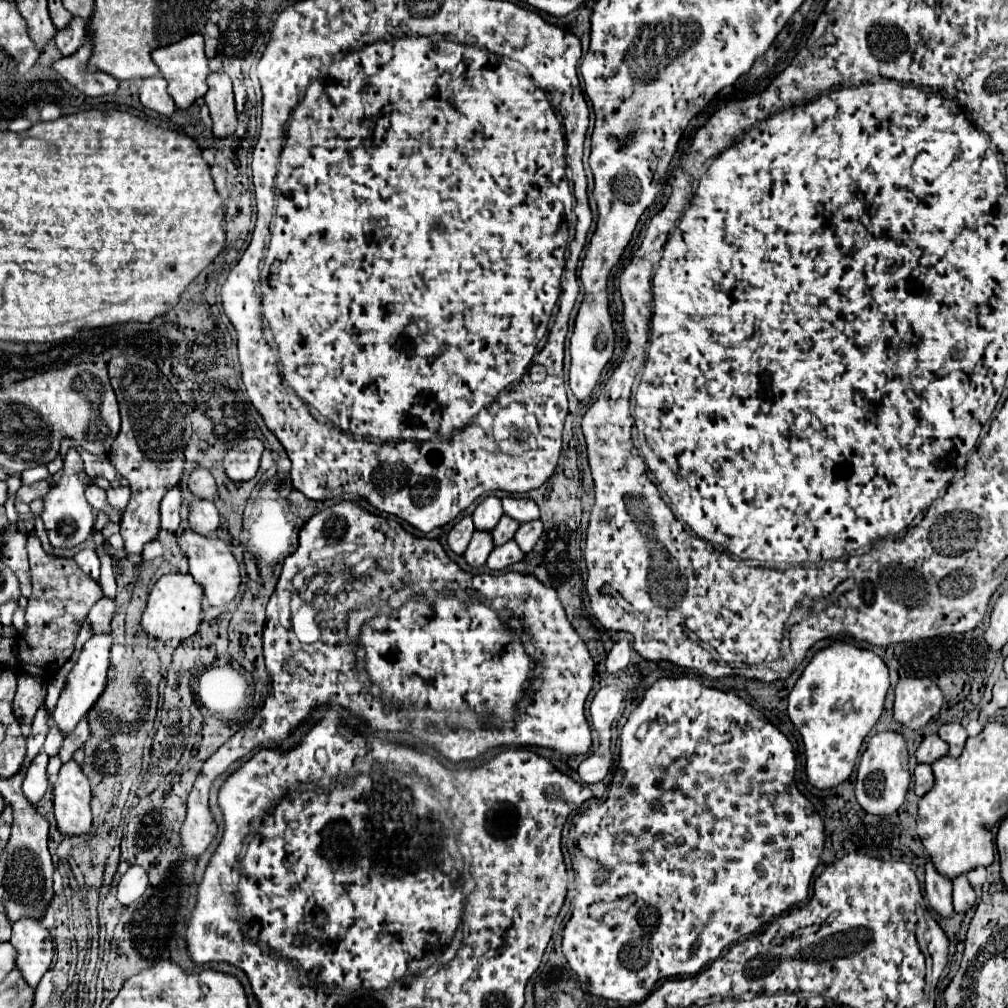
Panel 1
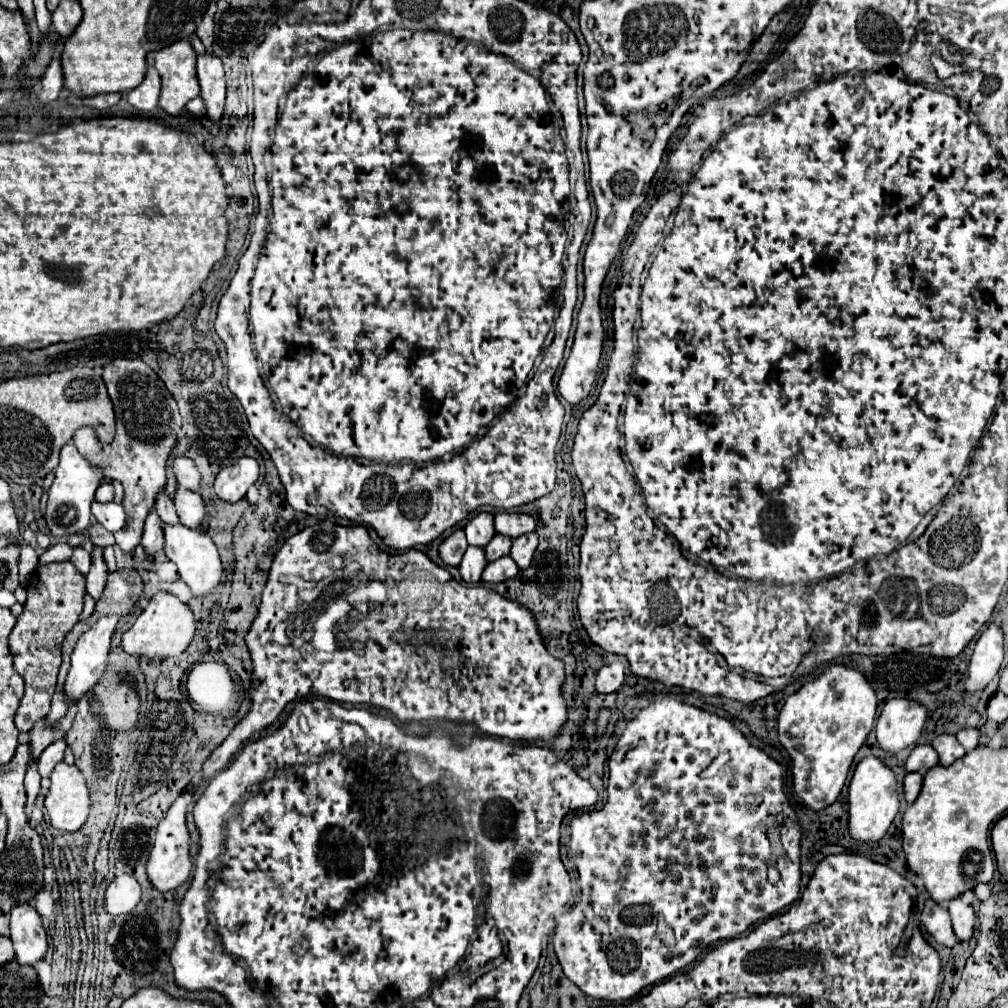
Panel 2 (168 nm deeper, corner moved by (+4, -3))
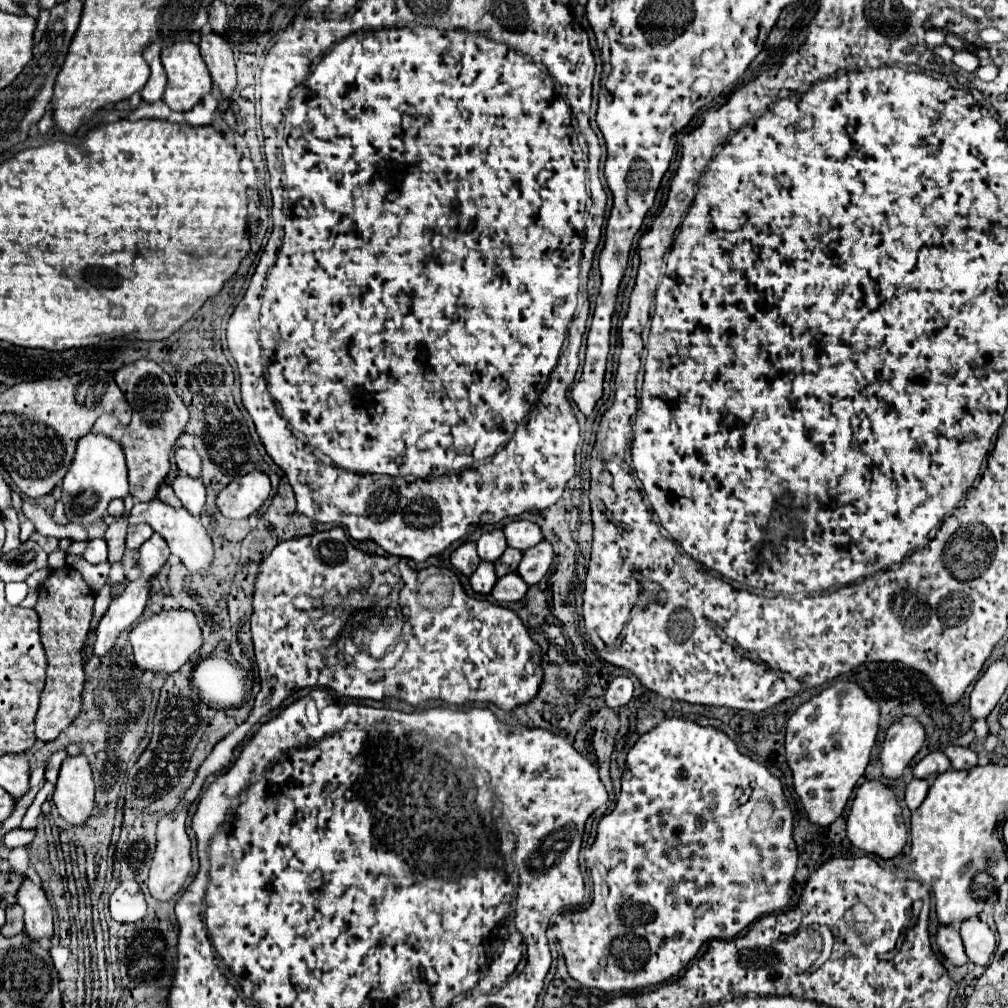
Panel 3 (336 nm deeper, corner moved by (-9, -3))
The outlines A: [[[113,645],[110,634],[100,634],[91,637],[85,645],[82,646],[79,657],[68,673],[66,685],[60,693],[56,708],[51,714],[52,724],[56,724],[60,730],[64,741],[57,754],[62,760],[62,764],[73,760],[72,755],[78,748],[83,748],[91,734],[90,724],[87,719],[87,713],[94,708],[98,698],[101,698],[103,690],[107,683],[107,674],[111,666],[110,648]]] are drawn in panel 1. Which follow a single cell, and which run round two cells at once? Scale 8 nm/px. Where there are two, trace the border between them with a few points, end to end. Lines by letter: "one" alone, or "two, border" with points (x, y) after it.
A: two, border (86, 716), (79, 721), (65, 738)

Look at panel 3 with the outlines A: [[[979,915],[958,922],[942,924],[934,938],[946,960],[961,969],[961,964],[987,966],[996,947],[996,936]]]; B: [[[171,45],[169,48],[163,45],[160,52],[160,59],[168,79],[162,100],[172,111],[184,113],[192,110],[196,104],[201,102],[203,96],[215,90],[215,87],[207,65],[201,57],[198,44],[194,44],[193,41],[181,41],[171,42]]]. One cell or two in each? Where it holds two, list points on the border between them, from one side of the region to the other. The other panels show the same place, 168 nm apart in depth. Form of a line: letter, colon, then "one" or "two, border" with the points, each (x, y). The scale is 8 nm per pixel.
A: two, border (958, 923), (961, 943), (969, 963)
B: one

